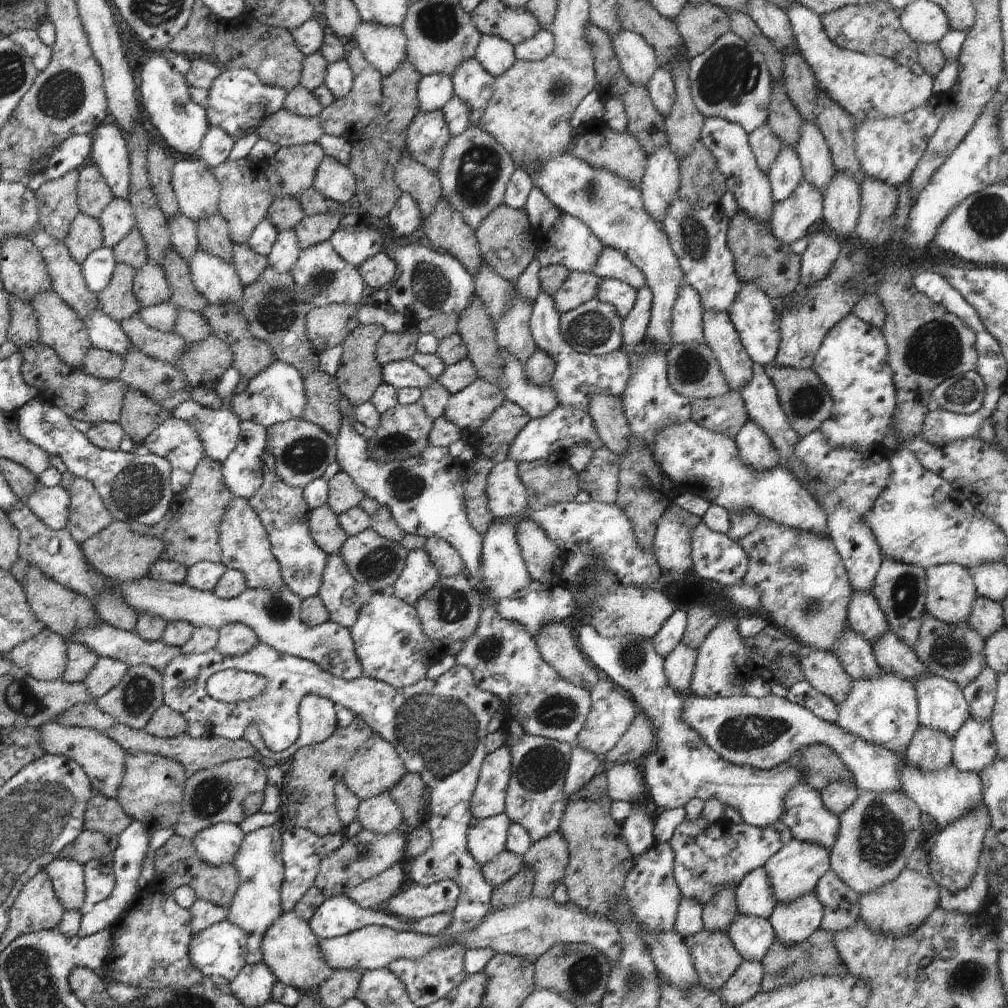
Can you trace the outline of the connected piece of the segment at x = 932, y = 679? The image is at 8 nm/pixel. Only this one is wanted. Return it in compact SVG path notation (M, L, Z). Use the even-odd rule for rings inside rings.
M929 674L915 686L919 721L950 738L969 719L969 706L963 689L955 682Z

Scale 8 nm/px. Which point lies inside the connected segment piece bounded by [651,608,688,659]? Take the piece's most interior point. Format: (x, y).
(670, 635)

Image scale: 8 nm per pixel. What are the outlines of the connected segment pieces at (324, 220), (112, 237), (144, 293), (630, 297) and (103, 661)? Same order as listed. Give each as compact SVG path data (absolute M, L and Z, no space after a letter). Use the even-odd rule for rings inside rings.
M328 211L304 217L294 228L302 249L328 241L342 219L340 211Z
M113 198L97 218L103 234L103 246L113 248L136 224L134 209L128 199Z
M147 260L136 271L134 293L142 307L159 305L171 300L171 290L164 269Z
M601 278L597 284L596 298L613 304L623 319L629 314L637 297L637 290L618 279Z
M100 657L83 682L91 698L95 700L112 690L112 687L116 686L121 678L124 678L129 668L126 663L113 658Z

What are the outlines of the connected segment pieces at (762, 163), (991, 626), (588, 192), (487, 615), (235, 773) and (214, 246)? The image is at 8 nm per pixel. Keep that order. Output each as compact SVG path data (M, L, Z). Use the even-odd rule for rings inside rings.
M766 124L749 134L749 145L758 166L768 174L771 164L774 164L779 150L783 146L781 140L772 132L769 125Z
M978 596L973 602L972 612L967 622L984 640L1005 626L1001 604Z
M568 152L557 154L543 160L539 167L529 174L532 182L538 187L560 210L579 218L600 239L605 247L615 248L623 252L643 273L647 280L647 286L653 294L651 317L643 338L642 346L653 345L658 349L668 351L674 344L671 337L672 309L678 296L679 284L684 283L685 276L680 268L678 259L672 250L664 230L664 225L653 219L643 207L639 187L634 187L631 182L617 177L604 169L597 169Z
M481 591L480 622L473 637L467 638L460 646L461 650L455 652L458 665L467 666L475 676L476 684L485 691L491 692L502 702L508 702L509 710L514 719L522 726L526 735L554 739L573 745L580 730L584 728L588 713L591 709L591 694L589 690L574 686L565 681L550 666L539 653L535 638L519 623L504 620L498 616L495 607Z
M250 757L234 759L189 775L183 788L182 812L175 824L175 834L193 839L201 830L216 823L239 825L245 818L260 811L268 784L264 770L258 757Z
M218 213L200 219L196 224L199 248L224 262L232 264L234 243L231 241L225 218Z

